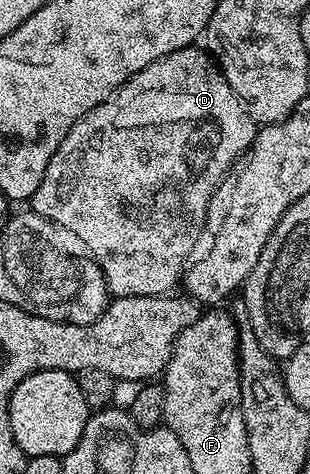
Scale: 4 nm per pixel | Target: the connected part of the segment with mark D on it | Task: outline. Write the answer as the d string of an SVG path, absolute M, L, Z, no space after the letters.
M187 46L137 72L129 82L119 87L114 96L102 102L97 108L93 108L81 120L77 120L77 124L73 124L65 140L61 140L61 148L57 148L53 160L49 160L49 168L45 168L45 176L37 192L29 200L29 206L34 213L57 223L58 226L63 226L68 234L82 242L84 251L90 254L95 263L102 268L103 279L107 282L108 291L114 297L153 296L154 294L167 296L174 291L171 290L174 286L180 285L185 267L192 257L191 249L195 246L195 237L207 222L207 209L211 206L215 186L221 185L223 177L227 178L232 173L235 163L253 144L256 133L257 123L252 120L250 112L237 96L237 92L233 92L233 88L225 80L215 59L206 49Z

